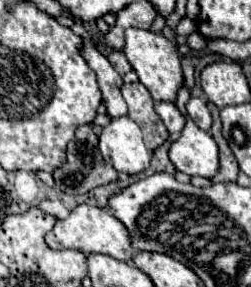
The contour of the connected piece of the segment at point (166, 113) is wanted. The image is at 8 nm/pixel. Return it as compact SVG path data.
M157 102L155 112L163 120L163 124L165 124L165 128L167 128L167 132L171 136L175 136L175 134L179 134L183 130L185 118L183 118L183 114L179 112L179 108L173 102Z

